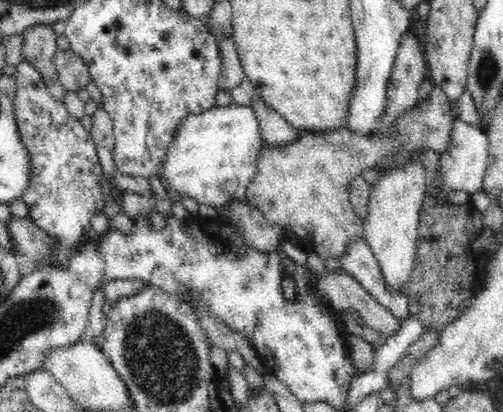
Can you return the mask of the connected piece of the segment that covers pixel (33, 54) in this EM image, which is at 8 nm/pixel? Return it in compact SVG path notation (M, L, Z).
M39 25L36 28L28 28L24 35L24 47L21 49L21 57L29 61L44 78L52 97L62 104L66 92L57 76L55 55L57 49L57 36L52 26Z

